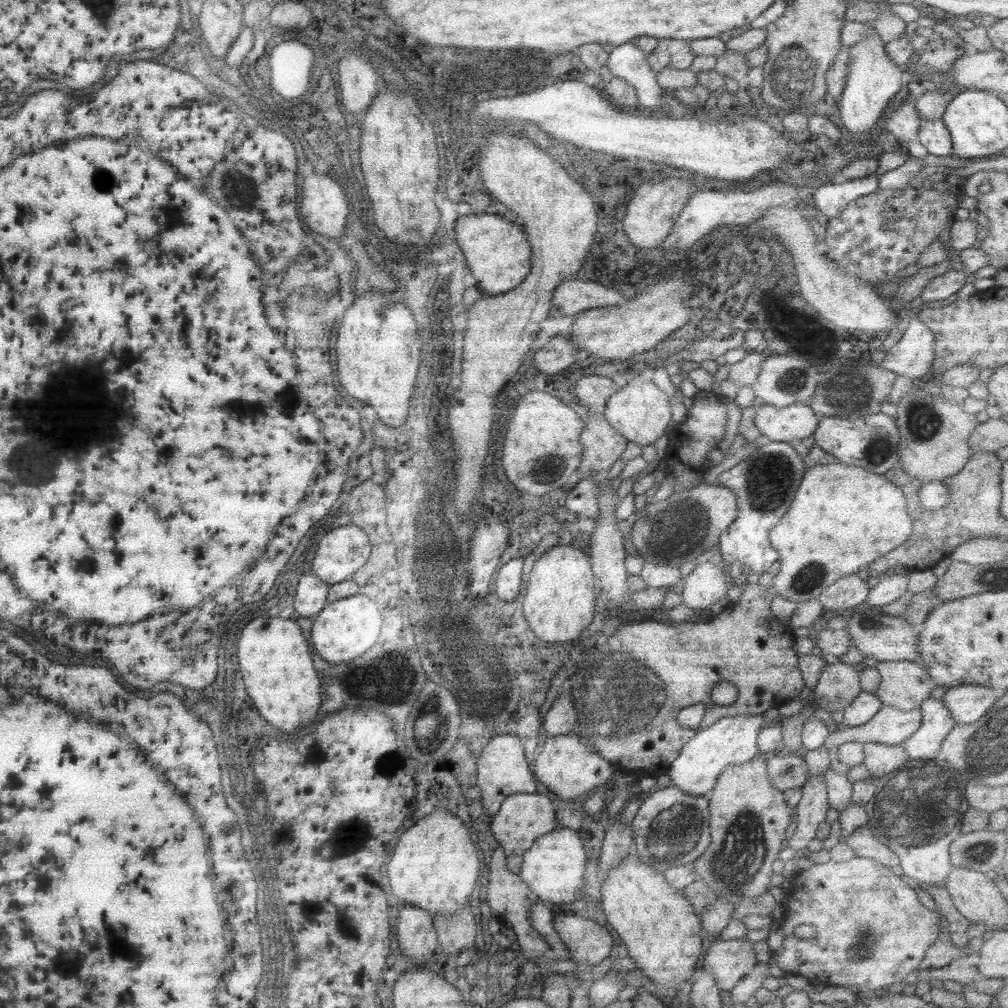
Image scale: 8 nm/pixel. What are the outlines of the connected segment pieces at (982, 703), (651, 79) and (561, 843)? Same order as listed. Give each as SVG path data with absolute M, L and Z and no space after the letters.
M965 684L948 687L940 701L957 724L973 724L996 701L994 692L987 686Z
M630 42L619 44L609 52L604 65L611 76L627 82L634 88L638 102L637 107L640 110L645 110L647 113L661 110L661 87L657 84L656 73L646 63L646 55L639 48L636 48Z
M556 827L538 836L533 845L523 852L518 876L541 903L551 907L557 907L563 902L576 903L585 872L585 858L587 852L579 833L570 828Z

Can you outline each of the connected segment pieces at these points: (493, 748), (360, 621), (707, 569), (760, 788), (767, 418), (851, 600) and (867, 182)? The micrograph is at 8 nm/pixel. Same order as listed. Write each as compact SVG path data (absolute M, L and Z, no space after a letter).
M499 734L493 736L482 748L476 760L476 787L481 797L484 813L493 816L501 801L515 793L533 794L536 792L537 780L529 769L523 756L523 746L515 735Z
M355 594L343 600L335 600L322 608L311 619L313 622L311 622L311 632L309 632L309 642L319 654L319 658L331 664L341 664L341 662L353 660L355 656L361 656L369 646L373 646L377 636L357 636L357 634L377 634L381 619L377 608L373 606L373 601L367 596Z
M710 559L693 567L677 588L683 606L703 614L726 594L726 585L730 581L726 571L721 572L721 565L720 560Z
M757 753L743 764L726 766L717 776L713 788L706 795L708 802L708 833L710 842L707 849L692 864L695 879L703 881L715 896L737 904L742 898L756 898L770 888L771 864L778 859L778 852L784 846L785 830L791 822L787 803L782 791L777 790L765 772L766 754Z
M794 403L787 407L777 409L761 404L755 409L753 422L760 436L765 436L769 441L781 443L798 443L803 438L808 438L815 431L818 417L809 406L802 403Z
M855 574L842 576L826 586L816 597L824 613L830 615L837 610L847 610L851 606L862 606L869 592L871 582L865 582Z
M872 172L869 176L859 179L847 180L837 184L823 184L813 190L815 194L813 194L811 206L817 209L817 212L825 215L825 218L835 218L855 198L865 196L876 190L878 178L879 174Z

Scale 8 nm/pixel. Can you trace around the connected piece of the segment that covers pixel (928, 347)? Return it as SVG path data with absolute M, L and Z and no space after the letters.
M914 312L914 316L910 317L899 342L888 348L881 360L881 368L909 381L919 380L917 384L921 384L930 377L934 357L933 335L919 322L916 314L917 312Z

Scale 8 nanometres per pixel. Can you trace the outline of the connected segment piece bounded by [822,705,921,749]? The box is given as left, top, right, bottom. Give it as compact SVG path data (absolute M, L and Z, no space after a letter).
M883 706L865 723L856 727L836 729L823 740L826 749L845 742L874 742L886 745L900 745L918 729L921 713L919 707L907 712Z

